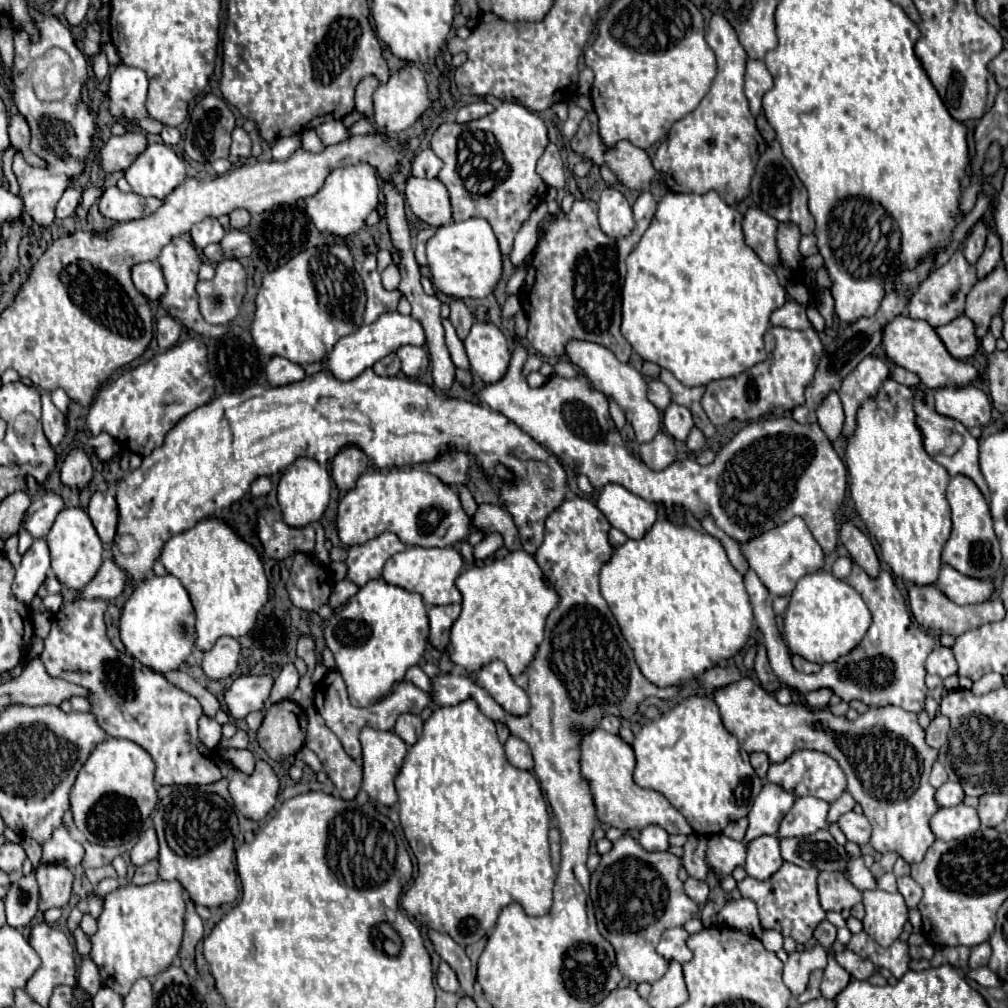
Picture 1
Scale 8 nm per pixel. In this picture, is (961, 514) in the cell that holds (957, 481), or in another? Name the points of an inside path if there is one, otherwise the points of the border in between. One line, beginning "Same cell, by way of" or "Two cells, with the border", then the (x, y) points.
Same cell, by way of (957, 498)

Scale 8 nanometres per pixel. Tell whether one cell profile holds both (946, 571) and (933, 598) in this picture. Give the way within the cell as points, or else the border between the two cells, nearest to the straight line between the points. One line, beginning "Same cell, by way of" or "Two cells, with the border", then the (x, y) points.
Two cells, with the border (935, 585), (952, 602), (962, 606), (979, 604), (993, 597)

